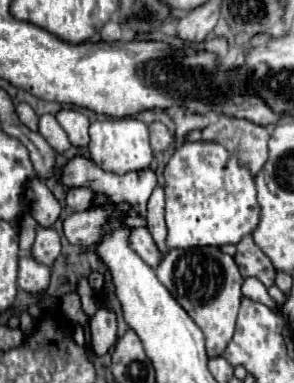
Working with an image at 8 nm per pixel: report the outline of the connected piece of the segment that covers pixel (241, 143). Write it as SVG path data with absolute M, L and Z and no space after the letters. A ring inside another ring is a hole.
M220 116L218 122L208 124L202 130L202 142L218 142L230 150L242 162L250 174L258 174L268 158L270 130L256 126L248 120Z

